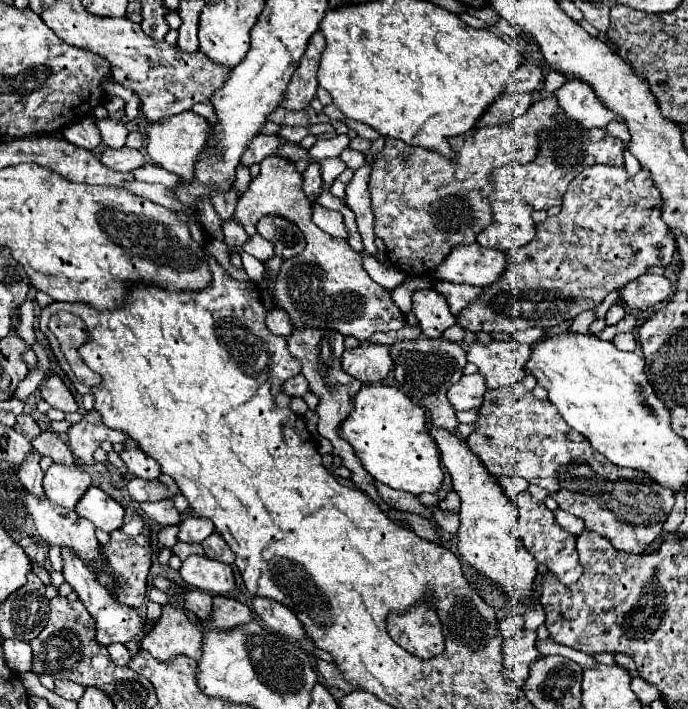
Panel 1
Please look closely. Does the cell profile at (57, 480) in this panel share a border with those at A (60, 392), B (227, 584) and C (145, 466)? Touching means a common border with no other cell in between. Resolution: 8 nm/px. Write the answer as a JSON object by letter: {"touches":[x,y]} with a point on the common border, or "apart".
{"A":"apart","B":"apart","C":"apart"}

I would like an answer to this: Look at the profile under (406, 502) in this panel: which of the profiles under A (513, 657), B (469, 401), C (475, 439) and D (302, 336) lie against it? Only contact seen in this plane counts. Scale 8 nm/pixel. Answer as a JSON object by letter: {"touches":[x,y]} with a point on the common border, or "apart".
{"A":"apart","B":"apart","C":"apart","D":{"touches":[392,507]}}

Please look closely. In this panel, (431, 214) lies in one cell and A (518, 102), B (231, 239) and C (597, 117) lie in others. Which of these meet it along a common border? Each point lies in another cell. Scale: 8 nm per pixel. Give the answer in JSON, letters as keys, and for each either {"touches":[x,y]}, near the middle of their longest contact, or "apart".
{"A":{"touches":[506,123]},"B":"apart","C":{"touches":[559,105]}}

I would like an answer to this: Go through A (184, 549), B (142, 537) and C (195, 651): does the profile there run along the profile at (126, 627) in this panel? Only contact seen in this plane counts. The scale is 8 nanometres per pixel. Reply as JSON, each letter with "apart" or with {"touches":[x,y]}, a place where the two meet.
{"A":"apart","B":{"touches":[125,603]},"C":{"touches":[149,632]}}

